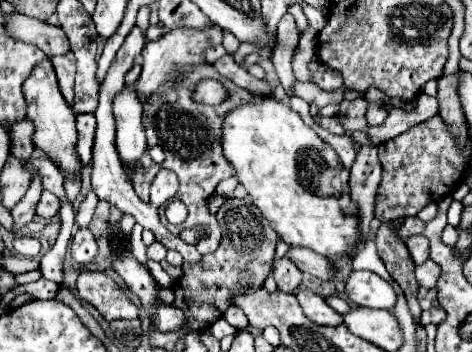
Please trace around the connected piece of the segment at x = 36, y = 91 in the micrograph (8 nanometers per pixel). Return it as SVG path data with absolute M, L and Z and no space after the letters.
M48 58L34 66L34 70L26 78L22 90L24 90L24 98L28 102L28 116L36 126L36 134L34 134L36 148L42 150L48 158L56 160L64 174L80 172L82 164L80 164L80 160L76 158L76 152L74 152L76 118L74 118L72 108L64 102L64 96L62 96L62 92L58 88L58 82L56 82L56 72L54 72L52 62Z

